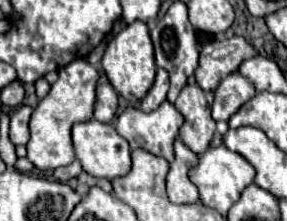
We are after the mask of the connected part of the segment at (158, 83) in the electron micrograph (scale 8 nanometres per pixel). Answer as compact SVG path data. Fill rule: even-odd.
M157 69L157 77L153 87L149 89L149 93L143 97L141 101L141 109L143 111L153 111L157 109L165 97L167 97L167 89L169 89L169 73L165 69Z

